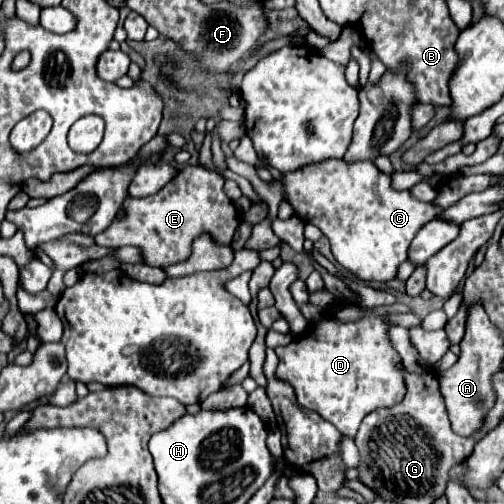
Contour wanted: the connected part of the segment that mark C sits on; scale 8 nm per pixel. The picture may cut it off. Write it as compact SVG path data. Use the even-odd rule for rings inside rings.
M227 157L227 167L249 179L255 193L269 205L268 215L253 227L245 247L262 251L281 242L272 231L271 223L278 216L281 199L287 197L305 223L313 223L323 231L331 243L335 261L363 281L391 281L397 267L407 259L407 249L415 233L441 213L441 209L411 197L409 191L393 191L391 177L383 175L371 161L347 163L341 158L328 159L283 173L281 179L269 183L261 181L251 165L235 157Z

